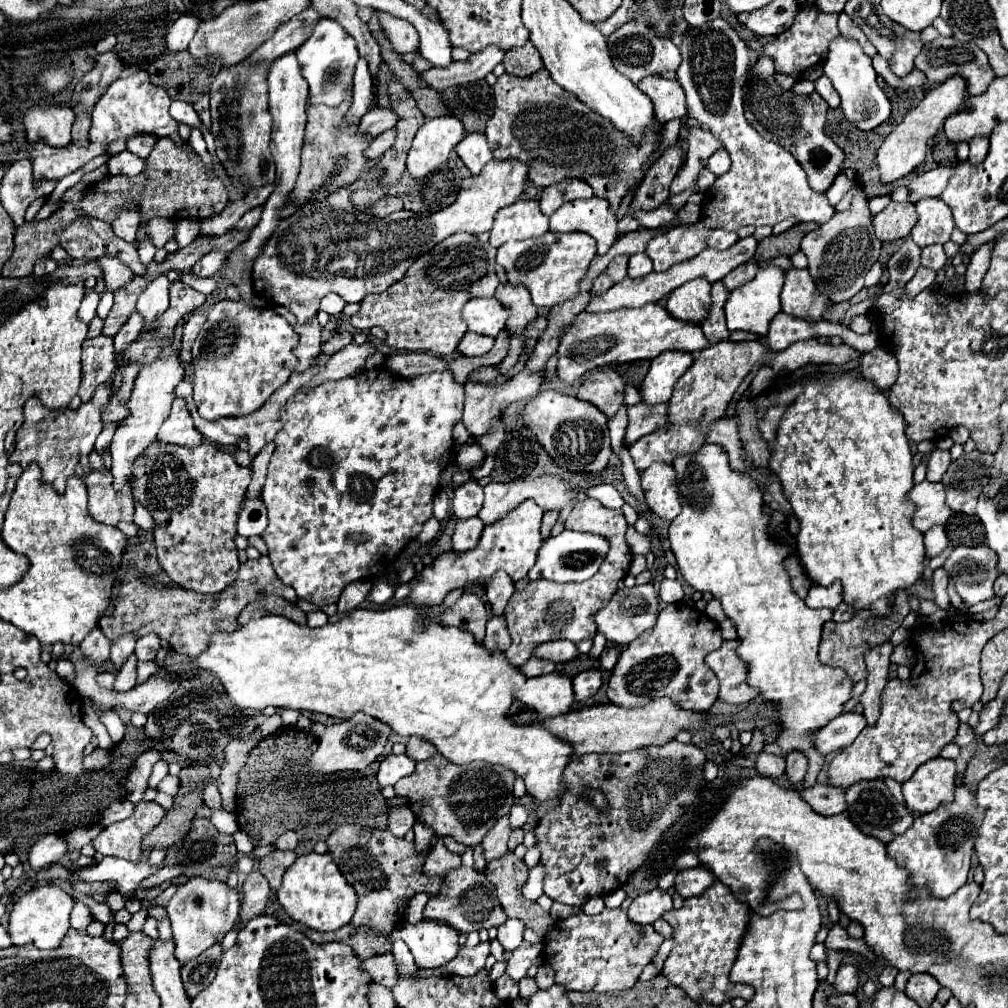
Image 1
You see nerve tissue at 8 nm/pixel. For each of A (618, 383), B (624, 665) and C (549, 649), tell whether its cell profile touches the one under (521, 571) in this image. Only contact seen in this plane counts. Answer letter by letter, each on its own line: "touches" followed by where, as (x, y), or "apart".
A: apart
B: apart
C: apart

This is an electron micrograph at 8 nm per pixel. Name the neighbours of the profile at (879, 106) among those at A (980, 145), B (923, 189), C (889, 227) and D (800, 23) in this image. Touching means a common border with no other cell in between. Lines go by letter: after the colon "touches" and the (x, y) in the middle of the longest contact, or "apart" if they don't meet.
A: apart
B: apart
C: apart
D: touches (828, 49)

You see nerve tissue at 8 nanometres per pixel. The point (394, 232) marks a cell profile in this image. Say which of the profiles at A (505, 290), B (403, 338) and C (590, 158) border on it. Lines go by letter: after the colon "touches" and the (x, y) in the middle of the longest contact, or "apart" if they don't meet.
A: apart
B: touches (407, 270)
C: touches (516, 160)

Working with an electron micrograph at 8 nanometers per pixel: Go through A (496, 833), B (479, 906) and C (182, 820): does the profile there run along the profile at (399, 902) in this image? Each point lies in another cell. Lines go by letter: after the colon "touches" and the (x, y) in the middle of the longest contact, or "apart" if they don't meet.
A: apart
B: touches (440, 888)
C: apart

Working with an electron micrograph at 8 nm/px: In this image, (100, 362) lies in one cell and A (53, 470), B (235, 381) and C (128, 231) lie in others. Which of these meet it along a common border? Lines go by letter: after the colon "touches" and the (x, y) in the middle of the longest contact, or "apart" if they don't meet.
A: touches (95, 390)
B: apart
C: apart

